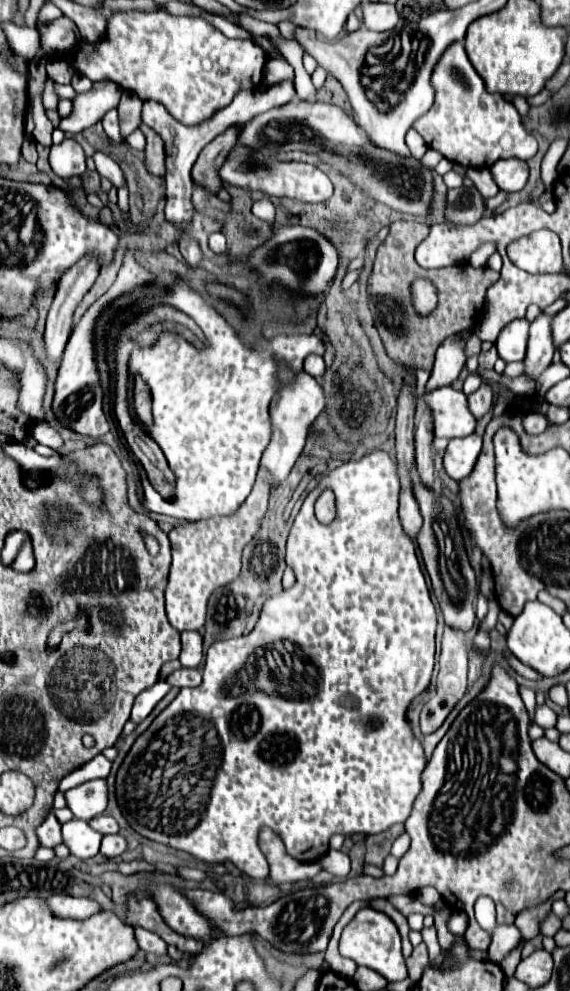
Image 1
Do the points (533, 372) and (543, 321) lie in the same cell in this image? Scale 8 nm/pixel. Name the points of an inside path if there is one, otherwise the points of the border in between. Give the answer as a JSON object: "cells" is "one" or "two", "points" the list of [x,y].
{"cells":"one","points":[[538,347]]}

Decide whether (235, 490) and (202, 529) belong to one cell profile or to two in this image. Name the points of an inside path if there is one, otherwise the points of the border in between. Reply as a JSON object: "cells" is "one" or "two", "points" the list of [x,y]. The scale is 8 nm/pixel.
{"cells":"two","points":[[187,522],[197,522],[197,520],[211,519],[215,516],[223,517],[224,515],[234,514],[251,493],[256,482],[258,467],[260,467]]}

